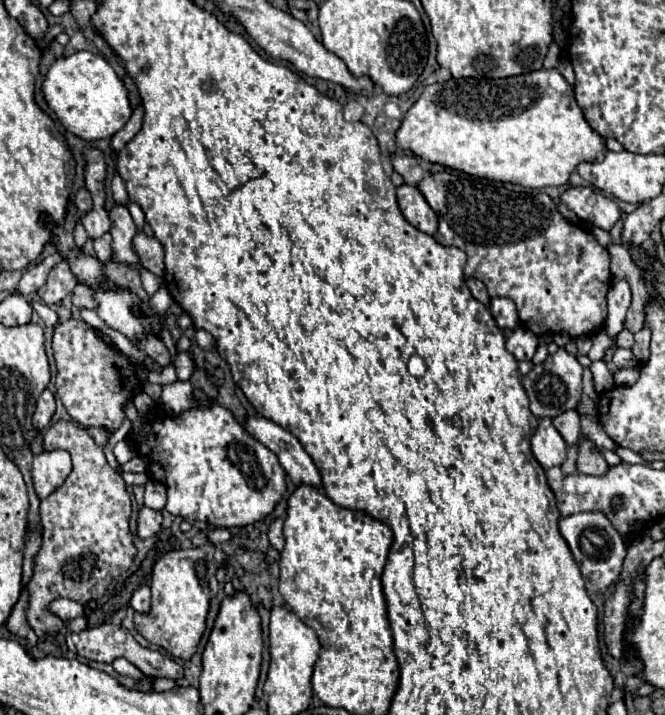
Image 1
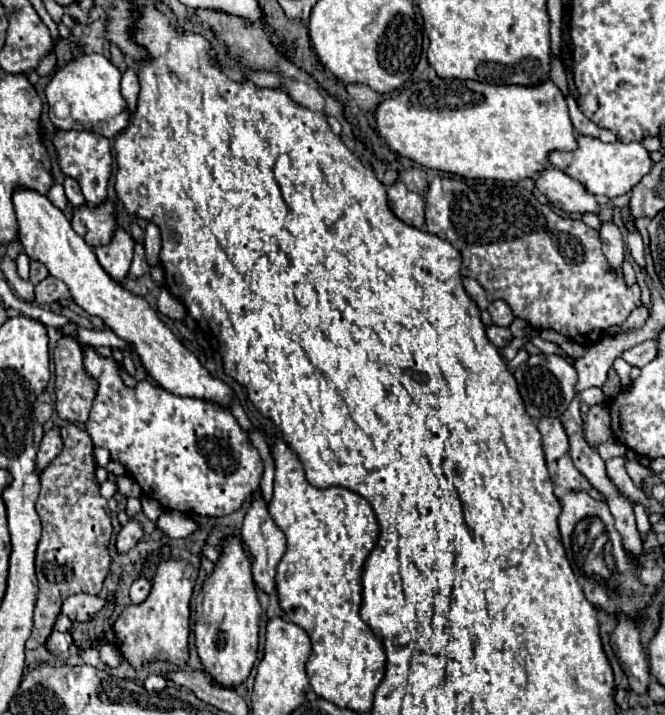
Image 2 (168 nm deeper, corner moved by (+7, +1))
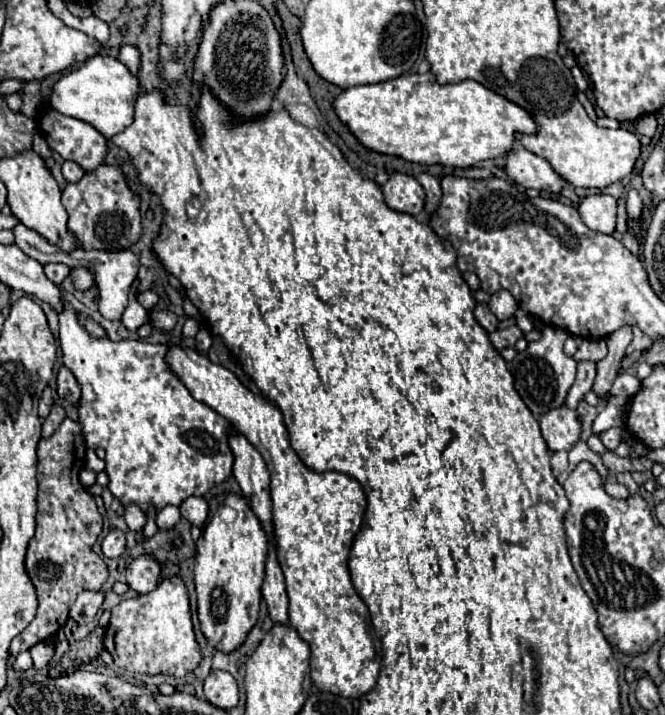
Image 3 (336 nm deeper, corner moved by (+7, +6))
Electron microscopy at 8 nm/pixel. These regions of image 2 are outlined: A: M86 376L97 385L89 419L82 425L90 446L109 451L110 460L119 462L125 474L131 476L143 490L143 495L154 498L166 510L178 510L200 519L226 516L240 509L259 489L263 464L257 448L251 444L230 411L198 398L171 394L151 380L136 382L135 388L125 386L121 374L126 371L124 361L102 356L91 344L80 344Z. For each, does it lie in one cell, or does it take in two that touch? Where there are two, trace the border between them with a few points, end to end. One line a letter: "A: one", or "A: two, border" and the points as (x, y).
A: one

